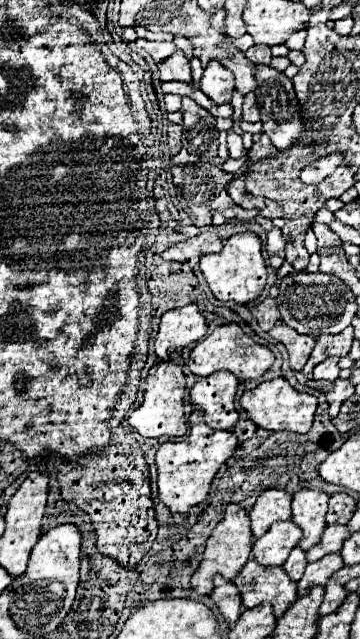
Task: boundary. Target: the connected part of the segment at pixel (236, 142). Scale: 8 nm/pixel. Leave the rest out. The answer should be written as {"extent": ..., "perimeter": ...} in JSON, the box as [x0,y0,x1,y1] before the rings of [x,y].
{"extent":[228,132,246,158],"perimeter":[[[234,132],[228,134],[228,152],[230,152],[232,158],[240,158],[240,156],[246,154],[246,150],[242,148],[242,138]]]}

